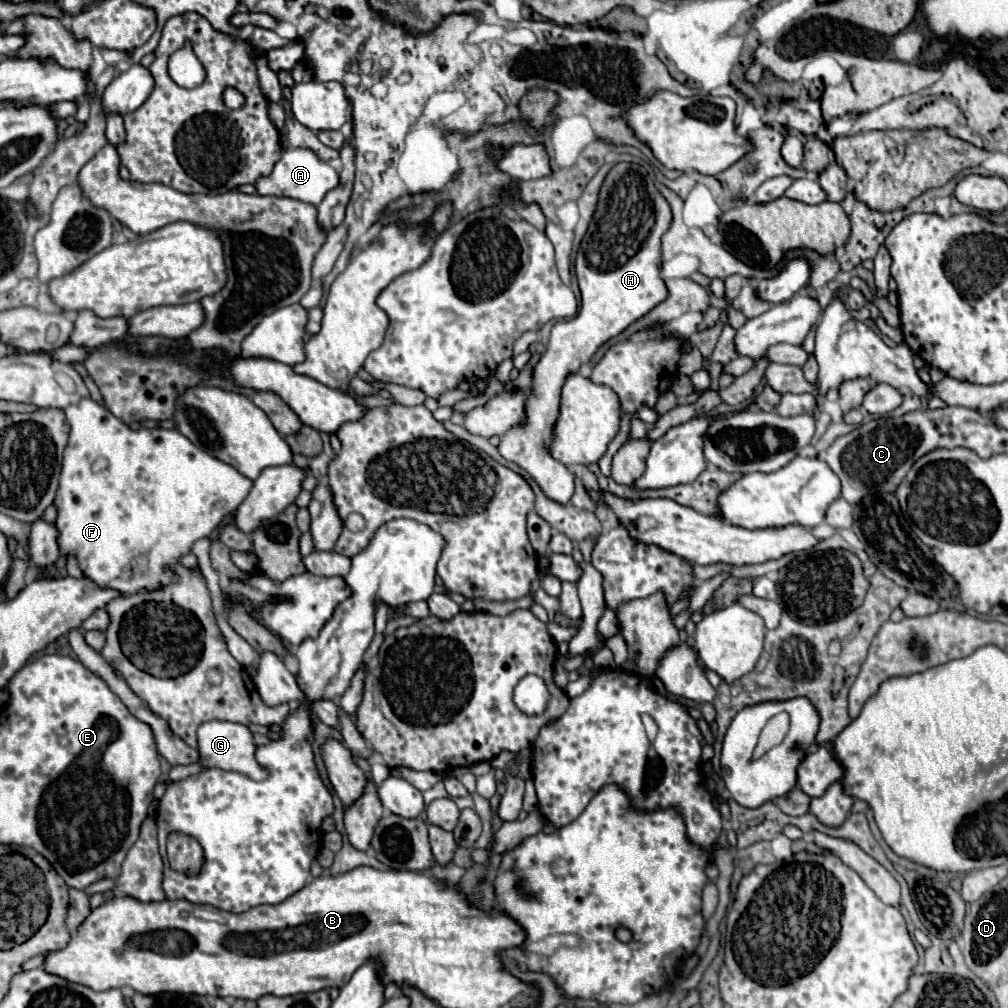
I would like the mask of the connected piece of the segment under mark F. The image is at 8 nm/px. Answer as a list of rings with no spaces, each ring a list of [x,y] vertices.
[[[82,398],[78,404],[68,406],[66,408],[66,420],[68,420],[68,426],[70,426],[70,440],[68,440],[66,450],[64,450],[60,486],[58,486],[58,494],[56,494],[56,500],[54,500],[54,504],[58,508],[56,526],[58,526],[58,532],[60,532],[60,538],[58,538],[60,552],[62,554],[76,554],[84,576],[88,576],[90,580],[94,580],[102,588],[116,588],[124,596],[136,594],[140,590],[154,590],[154,588],[160,588],[164,584],[174,582],[176,576],[168,570],[168,566],[176,564],[180,556],[190,552],[190,546],[196,540],[210,536],[216,530],[216,526],[220,524],[220,520],[240,506],[240,502],[248,496],[248,492],[254,484],[250,478],[244,478],[236,468],[228,466],[226,462],[220,462],[218,458],[212,458],[210,454],[204,454],[188,438],[184,438],[178,430],[164,430],[164,428],[130,430],[124,422],[120,422],[116,416],[112,416],[110,410],[96,404],[92,398]]]

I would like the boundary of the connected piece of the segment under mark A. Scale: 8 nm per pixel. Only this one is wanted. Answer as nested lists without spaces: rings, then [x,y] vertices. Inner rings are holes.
[[[288,148],[282,152],[282,158],[276,162],[272,174],[268,178],[260,178],[256,182],[256,188],[258,188],[258,194],[264,194],[264,196],[286,196],[286,198],[294,198],[294,200],[302,200],[318,206],[324,194],[336,188],[338,184],[340,184],[338,172],[318,154],[314,154],[310,148]]]

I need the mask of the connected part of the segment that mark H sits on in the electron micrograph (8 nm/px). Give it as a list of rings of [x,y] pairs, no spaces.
[[[614,164],[604,178],[596,212],[574,260],[582,298],[580,310],[572,320],[560,320],[554,324],[546,352],[534,368],[534,380],[530,384],[532,394],[526,406],[526,424],[506,432],[498,446],[500,454],[508,462],[516,462],[524,468],[542,492],[558,504],[568,504],[574,494],[574,476],[546,450],[558,418],[560,388],[566,376],[576,372],[580,364],[588,362],[606,340],[626,330],[632,322],[668,298],[668,288],[660,276],[660,238],[670,224],[672,210],[666,198],[658,192],[654,174],[640,164]]]

